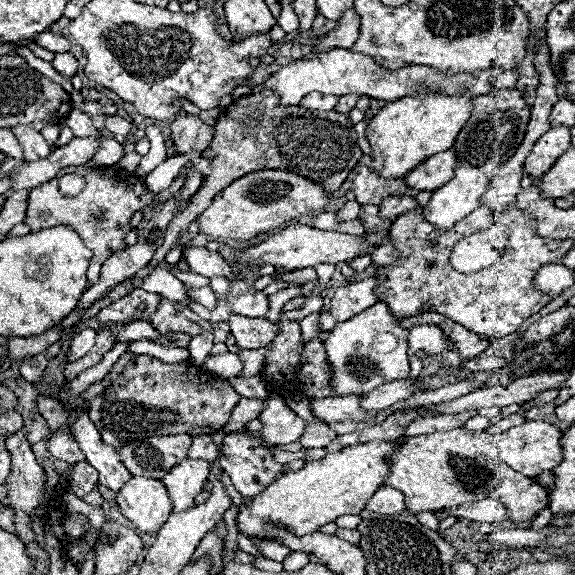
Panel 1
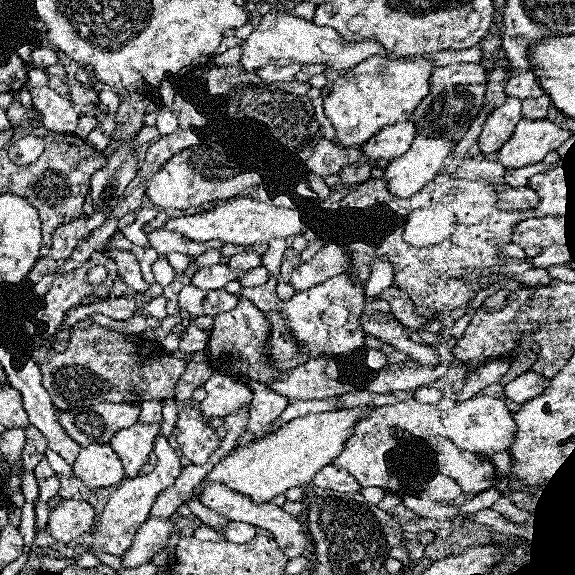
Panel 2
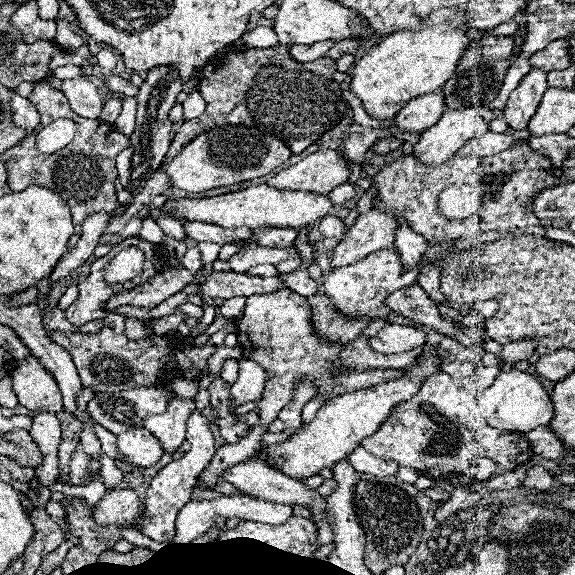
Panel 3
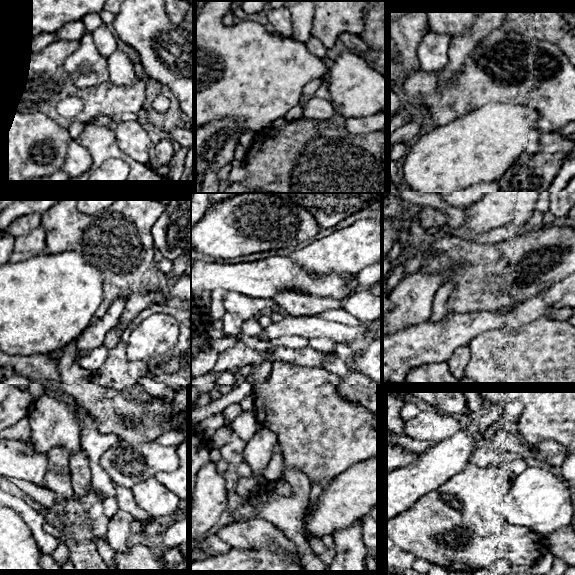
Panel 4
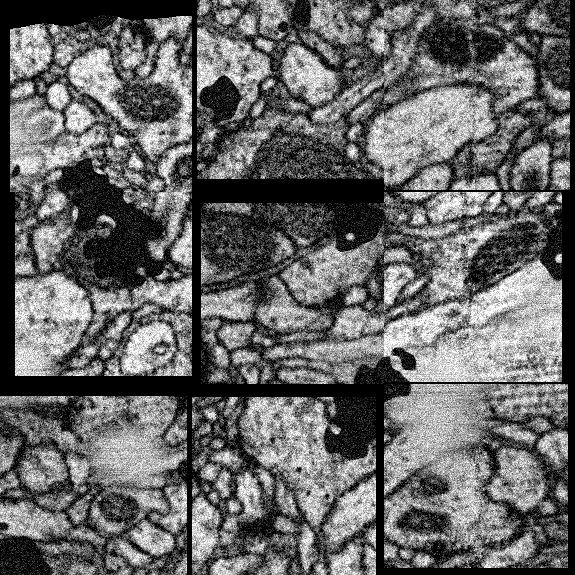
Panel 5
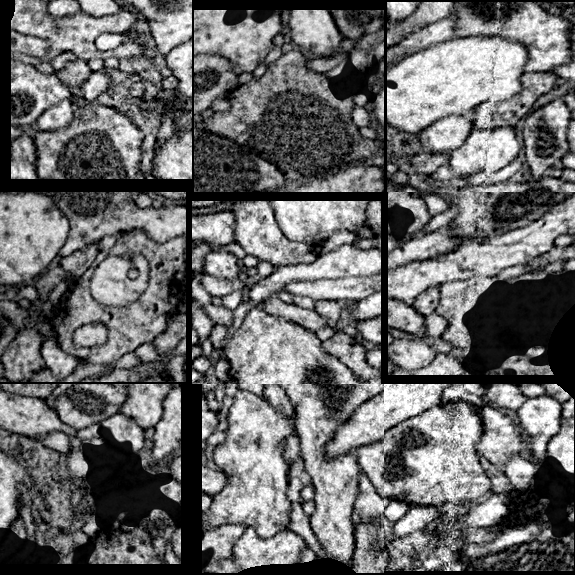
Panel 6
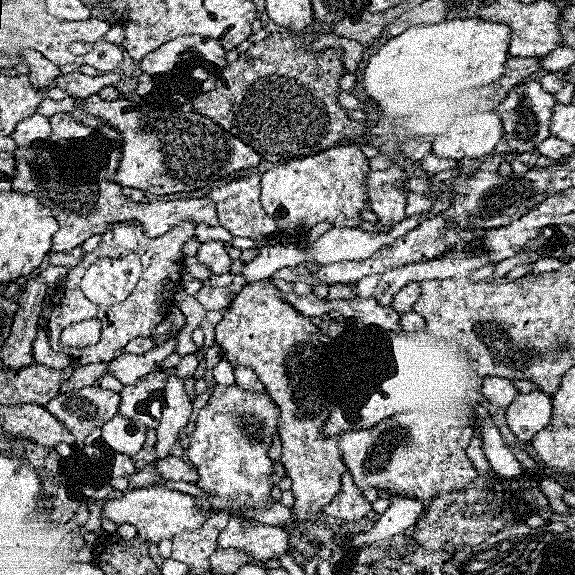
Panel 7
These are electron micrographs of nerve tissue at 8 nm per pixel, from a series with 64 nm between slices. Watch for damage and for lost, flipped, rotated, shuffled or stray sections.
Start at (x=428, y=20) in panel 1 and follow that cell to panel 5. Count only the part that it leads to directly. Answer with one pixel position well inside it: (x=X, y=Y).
(x=452, y=51)

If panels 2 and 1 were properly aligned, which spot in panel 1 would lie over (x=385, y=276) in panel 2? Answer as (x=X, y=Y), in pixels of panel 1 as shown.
(x=434, y=301)

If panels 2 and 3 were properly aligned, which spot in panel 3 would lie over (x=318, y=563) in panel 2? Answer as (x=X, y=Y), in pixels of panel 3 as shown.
(x=357, y=543)

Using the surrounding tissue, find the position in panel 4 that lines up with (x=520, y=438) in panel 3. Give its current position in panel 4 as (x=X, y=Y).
(x=539, y=536)

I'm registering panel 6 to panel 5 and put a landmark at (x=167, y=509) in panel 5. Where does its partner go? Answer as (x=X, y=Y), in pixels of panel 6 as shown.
(x=136, y=408)

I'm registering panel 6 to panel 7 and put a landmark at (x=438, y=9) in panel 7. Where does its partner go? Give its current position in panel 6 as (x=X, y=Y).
(x=461, y=21)

